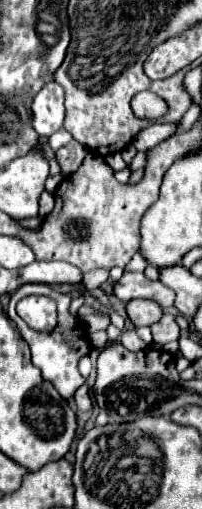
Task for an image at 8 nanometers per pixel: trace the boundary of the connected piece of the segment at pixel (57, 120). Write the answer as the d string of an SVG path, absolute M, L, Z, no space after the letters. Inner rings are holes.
M54 81L45 84L33 99L32 125L39 136L51 136L63 127L65 118L64 89Z

